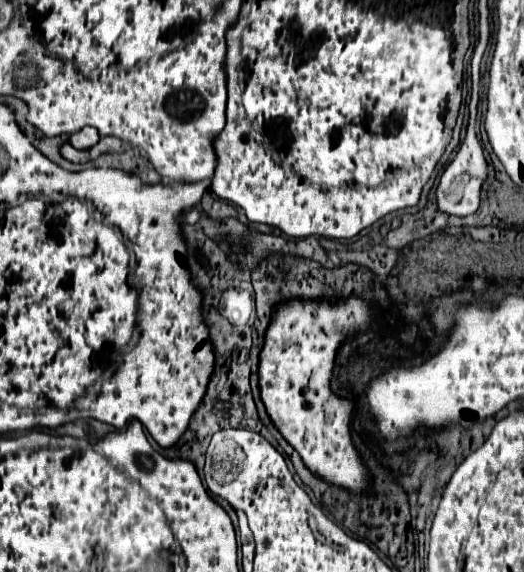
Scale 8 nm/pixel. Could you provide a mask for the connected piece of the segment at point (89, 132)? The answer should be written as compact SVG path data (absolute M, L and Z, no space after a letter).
M84 127L78 133L70 135L70 143L78 149L90 149L92 145L98 143L98 139L100 139L100 135L98 135L96 127Z

